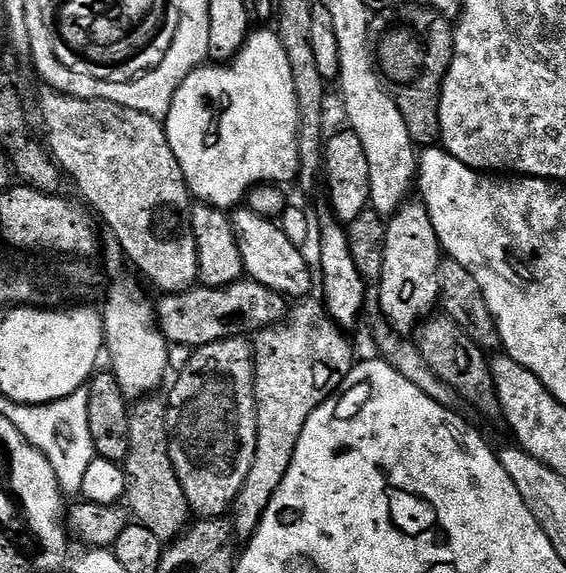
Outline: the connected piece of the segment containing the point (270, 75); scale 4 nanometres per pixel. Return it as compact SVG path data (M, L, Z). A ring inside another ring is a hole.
M261 27L258 31L250 32L245 45L238 51L228 67L222 67L217 63L209 63L195 70L179 87L175 99L171 103L169 116L164 118L165 134L169 136L171 151L175 151L175 159L179 159L179 167L185 176L185 183L189 187L190 194L198 202L212 205L214 209L233 211L248 198L250 189L256 189L258 185L288 186L288 181L296 182L299 177L299 151L297 150L297 100L295 99L295 82L291 80L291 63L287 63L287 51L283 51L281 40L272 28Z

